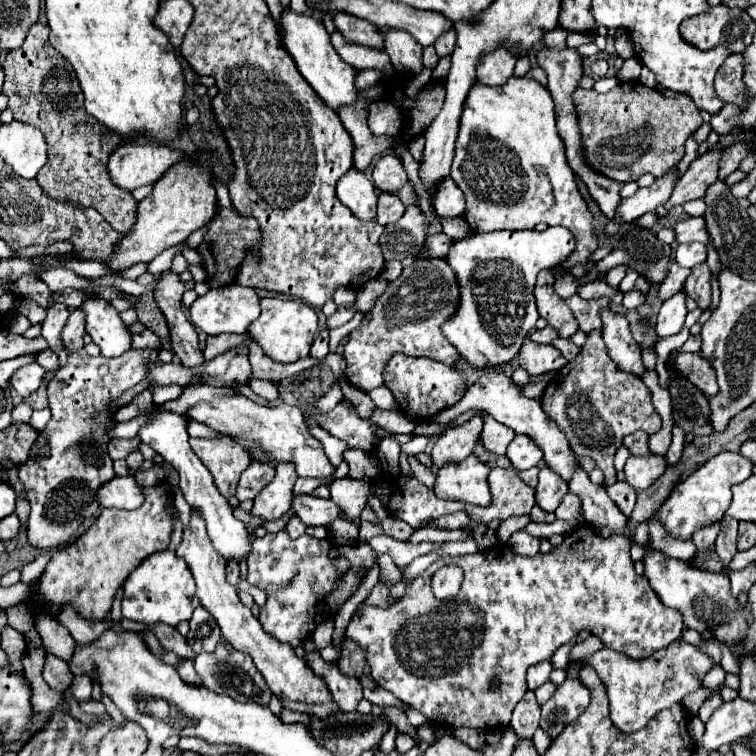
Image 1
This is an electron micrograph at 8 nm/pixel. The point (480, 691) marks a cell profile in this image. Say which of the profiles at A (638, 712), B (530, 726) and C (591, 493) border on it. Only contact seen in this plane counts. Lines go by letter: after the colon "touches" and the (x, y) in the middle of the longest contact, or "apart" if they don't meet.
A: touches (640, 658)
B: touches (515, 706)
C: touches (590, 525)

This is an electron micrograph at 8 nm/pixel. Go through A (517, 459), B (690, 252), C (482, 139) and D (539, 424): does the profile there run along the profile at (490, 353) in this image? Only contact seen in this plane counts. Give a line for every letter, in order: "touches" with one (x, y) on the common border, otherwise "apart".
A: apart
B: apart
C: touches (573, 236)
D: touches (491, 367)

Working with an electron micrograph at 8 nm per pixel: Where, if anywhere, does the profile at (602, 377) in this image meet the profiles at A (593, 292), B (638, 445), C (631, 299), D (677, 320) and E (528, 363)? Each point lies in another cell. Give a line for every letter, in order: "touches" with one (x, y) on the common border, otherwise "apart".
A: apart
B: touches (634, 432)
C: apart
D: apart
E: touches (562, 366)

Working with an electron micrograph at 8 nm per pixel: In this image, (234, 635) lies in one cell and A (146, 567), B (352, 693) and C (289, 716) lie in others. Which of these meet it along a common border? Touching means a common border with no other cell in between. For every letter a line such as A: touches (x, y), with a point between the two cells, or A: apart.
A: touches (191, 574)
B: touches (325, 682)
C: touches (296, 711)

